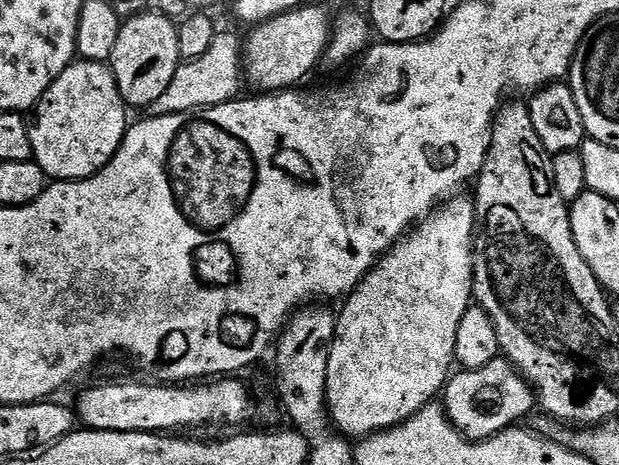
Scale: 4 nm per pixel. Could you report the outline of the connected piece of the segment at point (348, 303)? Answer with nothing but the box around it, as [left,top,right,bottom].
[326,196,478,440]

